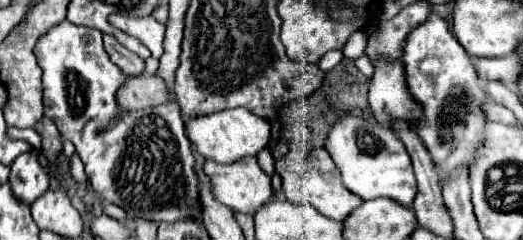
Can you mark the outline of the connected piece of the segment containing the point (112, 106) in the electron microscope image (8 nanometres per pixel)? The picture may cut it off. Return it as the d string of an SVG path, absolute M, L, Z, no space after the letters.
M64 19L38 39L34 53L42 65L44 117L52 119L58 131L74 143L94 191L132 217L156 223L182 217L202 221L194 151L184 133L178 103L124 111L116 101L116 91L126 77L106 55L98 29L78 27Z

